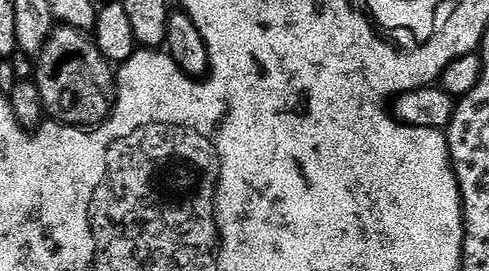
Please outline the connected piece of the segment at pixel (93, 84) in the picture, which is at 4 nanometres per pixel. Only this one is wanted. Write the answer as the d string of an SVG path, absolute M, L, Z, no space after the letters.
M56 28L37 54L35 62L33 82L40 92L44 114L52 122L63 127L98 127L114 113L117 100L116 70L112 62L103 58L94 40L84 30Z

